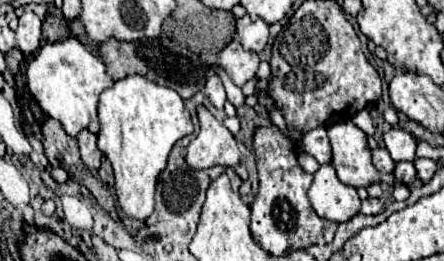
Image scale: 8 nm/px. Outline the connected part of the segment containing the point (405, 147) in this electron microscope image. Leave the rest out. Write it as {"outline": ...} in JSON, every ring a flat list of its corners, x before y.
{"outline":[[391,127,385,135,385,147,391,153,393,161,413,161,415,159,415,149,417,149,417,139,403,131,401,127]]}

